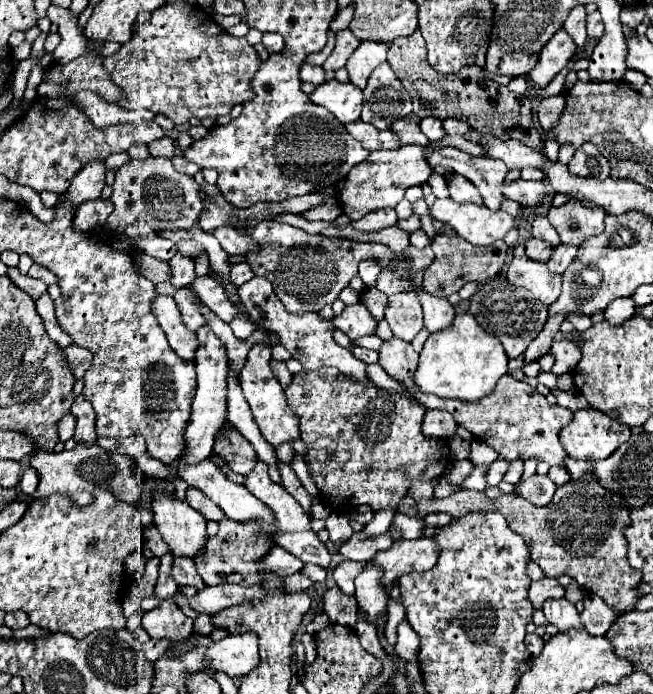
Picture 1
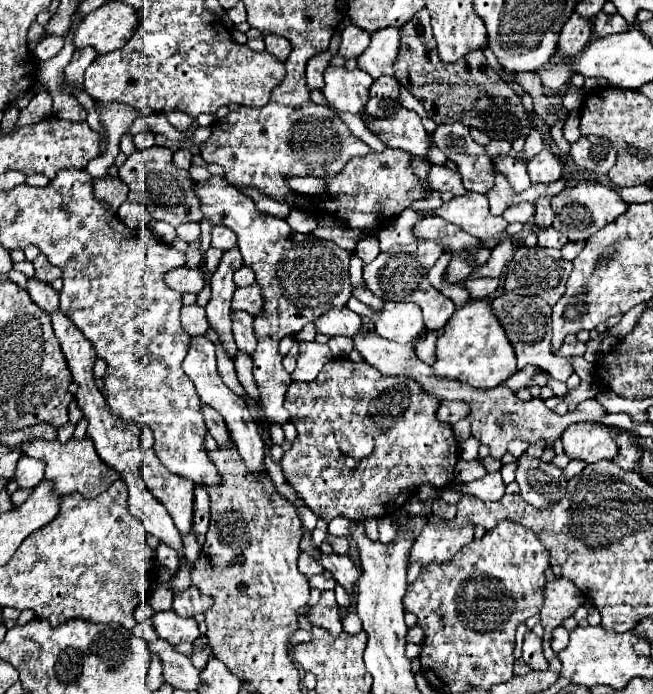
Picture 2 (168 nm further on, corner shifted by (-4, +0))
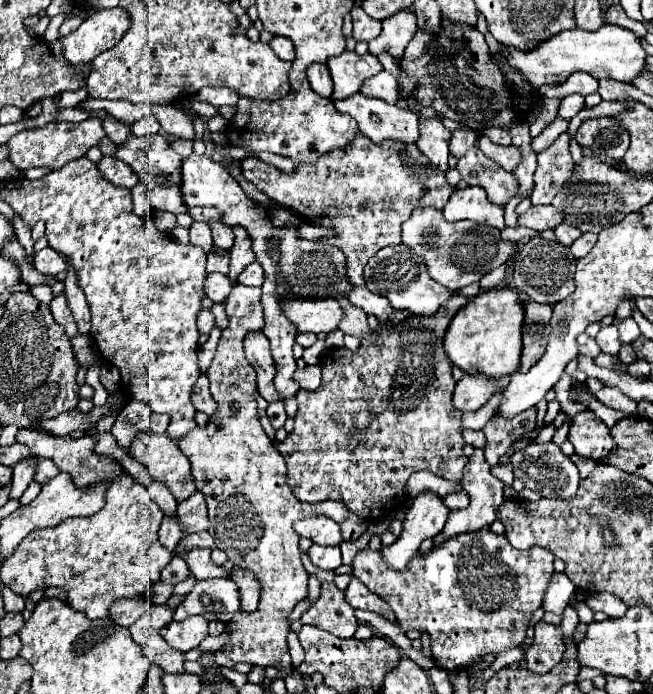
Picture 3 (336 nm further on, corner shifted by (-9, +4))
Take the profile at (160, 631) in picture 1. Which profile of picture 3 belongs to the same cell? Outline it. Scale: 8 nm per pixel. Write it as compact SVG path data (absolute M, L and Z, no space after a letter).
M192 616L190 620L182 622L170 622L162 628L162 636L172 648L188 652L208 636L208 622L202 616Z

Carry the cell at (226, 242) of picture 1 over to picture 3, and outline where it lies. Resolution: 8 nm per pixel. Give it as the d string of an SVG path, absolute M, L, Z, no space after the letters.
M210 220L208 222L212 228L212 238L214 238L214 246L222 248L222 250L230 250L234 244L234 232L228 224L224 224L222 220Z

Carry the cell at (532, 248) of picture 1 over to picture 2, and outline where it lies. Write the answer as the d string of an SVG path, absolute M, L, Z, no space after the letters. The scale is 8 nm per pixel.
M555 228L539 230L537 236L539 236L539 246L543 246L543 248L557 248L557 250L561 250L567 244L567 236L557 232Z

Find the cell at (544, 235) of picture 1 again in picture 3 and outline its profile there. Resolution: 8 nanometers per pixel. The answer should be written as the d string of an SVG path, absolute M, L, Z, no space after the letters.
M562 134L552 146L538 154L538 168L534 174L532 204L550 204L562 184L572 176L574 162L568 150L570 136Z

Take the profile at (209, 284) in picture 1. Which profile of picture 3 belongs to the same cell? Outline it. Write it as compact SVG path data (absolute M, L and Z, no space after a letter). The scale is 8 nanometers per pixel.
M254 332L244 342L246 358L258 372L258 392L266 402L278 402L278 392L274 388L274 360L270 352L270 344L262 332Z

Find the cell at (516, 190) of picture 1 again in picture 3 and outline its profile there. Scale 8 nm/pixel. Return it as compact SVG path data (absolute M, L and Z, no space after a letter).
M480 136L478 148L482 152L486 152L488 158L496 160L498 164L502 164L502 168L506 168L506 170L514 170L518 166L520 158L522 158L522 154L520 154L520 150L516 146L508 146L508 148L506 146L498 146L498 144L490 142L486 136Z

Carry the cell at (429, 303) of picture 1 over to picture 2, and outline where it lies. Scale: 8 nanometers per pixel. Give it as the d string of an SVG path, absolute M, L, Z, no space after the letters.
M425 240L421 244L407 244L407 246L395 246L387 252L381 252L371 264L363 268L363 278L365 286L379 298L383 300L411 300L423 310L423 320L427 330L441 330L451 314L455 312L455 304L443 296L437 288L433 288L427 280L427 272L433 268L433 264L439 260L443 254L441 242L437 244L435 240Z

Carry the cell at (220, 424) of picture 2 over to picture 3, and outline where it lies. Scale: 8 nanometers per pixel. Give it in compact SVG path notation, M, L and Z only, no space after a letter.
M200 374L200 378L196 380L194 388L192 388L192 404L198 412L204 412L208 416L212 416L218 408L216 408L216 402L214 398L210 396L210 390L208 390L208 378L204 374Z

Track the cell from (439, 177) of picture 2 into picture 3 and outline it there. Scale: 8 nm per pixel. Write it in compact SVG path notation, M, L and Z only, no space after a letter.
M420 118L420 138L418 138L418 148L424 152L434 168L440 172L448 170L448 144L452 132L442 124L440 118Z

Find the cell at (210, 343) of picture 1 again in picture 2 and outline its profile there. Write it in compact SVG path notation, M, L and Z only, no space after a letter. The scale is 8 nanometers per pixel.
M239 248L227 250L223 254L217 270L211 274L209 279L211 298L209 304L205 306L209 328L219 334L219 342L225 348L225 352L229 354L229 358L233 358L237 352L233 334L231 334L231 320L229 320L231 302L237 287L231 282L233 282L233 272L241 266L243 266L243 260L241 260Z

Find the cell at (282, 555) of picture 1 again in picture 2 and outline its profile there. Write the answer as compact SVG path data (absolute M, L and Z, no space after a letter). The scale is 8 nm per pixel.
M301 552L301 556L299 556L299 570L309 578L309 576L313 576L313 574L323 574L323 568L317 564L317 560L313 560L313 556L309 556L309 554L305 554L305 552Z

